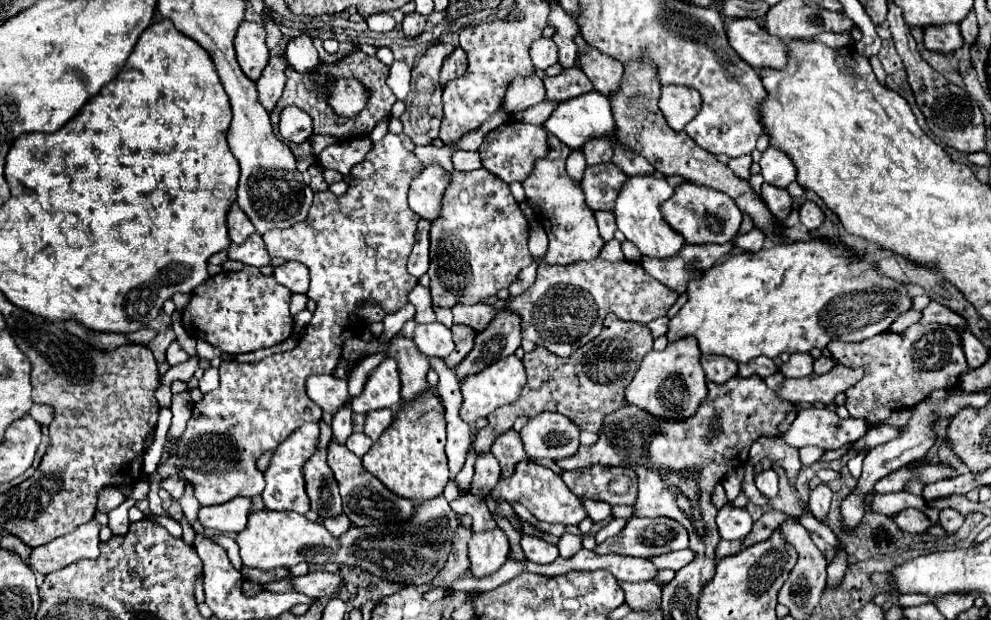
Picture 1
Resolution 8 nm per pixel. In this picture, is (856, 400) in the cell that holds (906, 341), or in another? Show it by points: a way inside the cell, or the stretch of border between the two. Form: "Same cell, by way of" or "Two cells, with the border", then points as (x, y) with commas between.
Same cell, by way of (893, 364), (886, 374), (868, 393)

